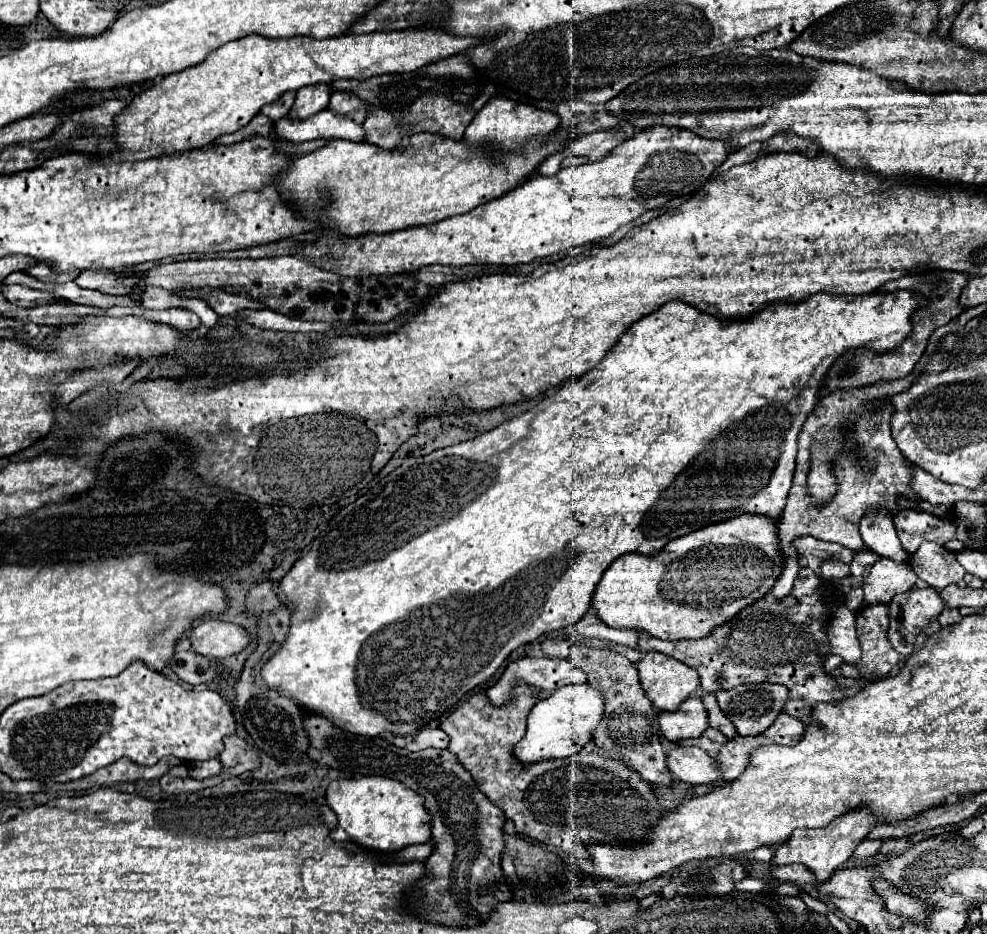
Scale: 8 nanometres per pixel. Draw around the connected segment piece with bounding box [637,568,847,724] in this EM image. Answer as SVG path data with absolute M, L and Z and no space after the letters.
M801 568L791 596L797 600L795 606L781 606L779 600L769 592L761 600L745 606L723 626L717 626L707 638L699 640L659 640L651 634L639 632L637 652L657 650L693 666L701 676L705 692L731 690L739 684L753 682L777 682L789 688L789 702L785 712L803 724L811 722L811 712L819 702L837 704L847 698L847 688L839 686L831 674L825 672L823 658L831 654L827 640L827 624L831 618L833 594L819 582L815 572Z

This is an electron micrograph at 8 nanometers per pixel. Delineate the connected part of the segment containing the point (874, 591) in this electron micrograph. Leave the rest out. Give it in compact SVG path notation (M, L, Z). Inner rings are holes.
M879 558L869 576L865 578L865 602L863 606L889 604L895 594L909 592L915 586L917 576L907 562L895 562L891 558Z

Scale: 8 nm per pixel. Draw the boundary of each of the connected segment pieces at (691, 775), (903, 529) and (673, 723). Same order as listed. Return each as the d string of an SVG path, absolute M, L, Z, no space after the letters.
M679 746L671 750L667 756L667 766L679 780L691 786L717 782L721 774L713 758L695 746L689 746L689 748Z
M903 510L897 514L895 528L909 554L913 554L923 540L933 540L939 546L945 546L945 542L955 538L955 526L951 520L943 520L921 510Z
M687 698L675 712L661 712L657 716L657 722L661 734L671 742L683 738L697 738L709 726L701 698Z

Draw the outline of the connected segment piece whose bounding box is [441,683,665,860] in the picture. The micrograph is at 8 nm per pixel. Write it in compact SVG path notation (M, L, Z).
M520 683L511 692L511 700L503 706L493 706L485 692L473 694L465 700L455 712L451 712L443 722L441 730L445 730L451 738L449 750L459 758L459 764L473 776L477 788L497 806L503 814L513 820L519 834L529 836L541 844L551 844L561 848L573 858L591 860L589 846L593 844L609 844L609 846L641 846L647 840L649 830L655 828L657 820L665 814L665 808L657 802L657 794L653 788L631 768L619 764L615 770L567 764L565 760L541 760L531 766L523 766L517 758L513 758L513 744L517 744L527 730L527 716L531 708L539 702L539 690L531 684Z

